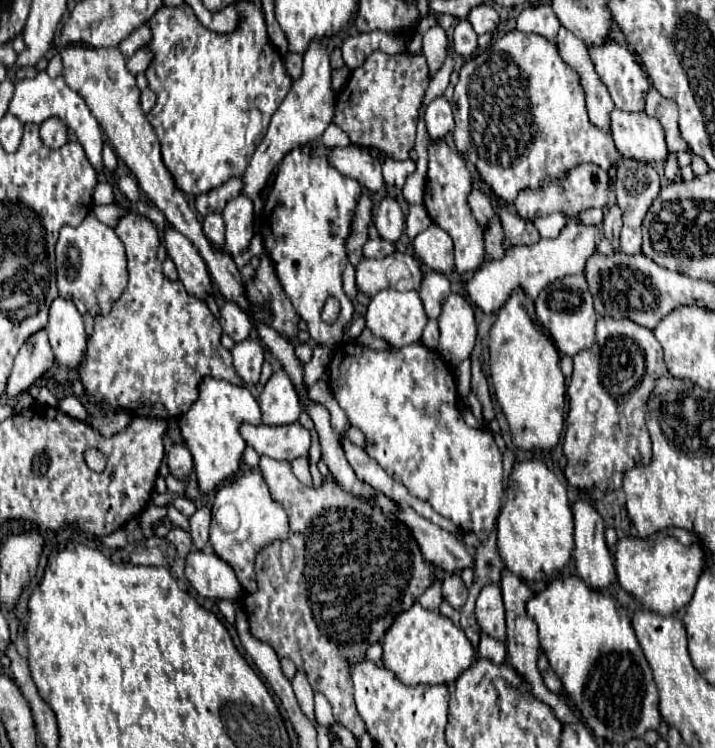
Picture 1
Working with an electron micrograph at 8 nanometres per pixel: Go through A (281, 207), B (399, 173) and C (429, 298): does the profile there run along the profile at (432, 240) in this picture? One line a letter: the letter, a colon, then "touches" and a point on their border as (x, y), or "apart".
A: apart
B: apart
C: touches (438, 271)

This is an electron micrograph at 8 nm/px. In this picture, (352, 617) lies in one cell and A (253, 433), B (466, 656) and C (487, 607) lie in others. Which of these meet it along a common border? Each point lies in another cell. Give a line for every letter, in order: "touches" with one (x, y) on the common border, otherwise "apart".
A: touches (276, 459)
B: touches (395, 617)
C: apart

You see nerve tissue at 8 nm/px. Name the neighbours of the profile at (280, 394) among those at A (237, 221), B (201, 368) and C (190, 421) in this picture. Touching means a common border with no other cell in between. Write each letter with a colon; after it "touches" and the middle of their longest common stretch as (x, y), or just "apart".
A: apart
B: apart
C: touches (259, 408)

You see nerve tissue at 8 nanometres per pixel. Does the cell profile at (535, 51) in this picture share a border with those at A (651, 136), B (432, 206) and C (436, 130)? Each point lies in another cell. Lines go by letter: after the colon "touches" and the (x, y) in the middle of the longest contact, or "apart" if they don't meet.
A: touches (616, 147)
B: touches (461, 154)
C: touches (453, 119)

